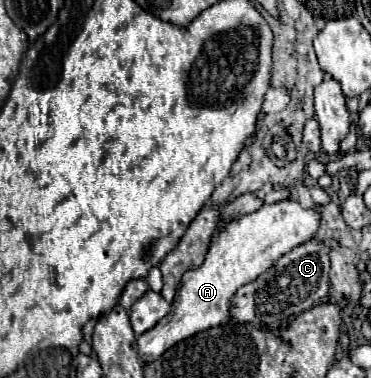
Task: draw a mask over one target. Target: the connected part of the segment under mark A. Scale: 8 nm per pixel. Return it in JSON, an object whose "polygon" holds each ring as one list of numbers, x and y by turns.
{"polygon":[[281,200,271,206,261,206,257,212,237,216,225,226,221,226,211,238,203,264,187,270,181,278,181,288,177,290,177,296,171,302,169,316,165,316,165,320,159,320,153,330,143,332,135,338,133,346,141,356,141,362,153,362,173,344,227,322,231,296,243,284,253,282,267,268,271,268,279,256,311,240,317,228,319,214,315,210,301,208,301,204,295,200]]}

